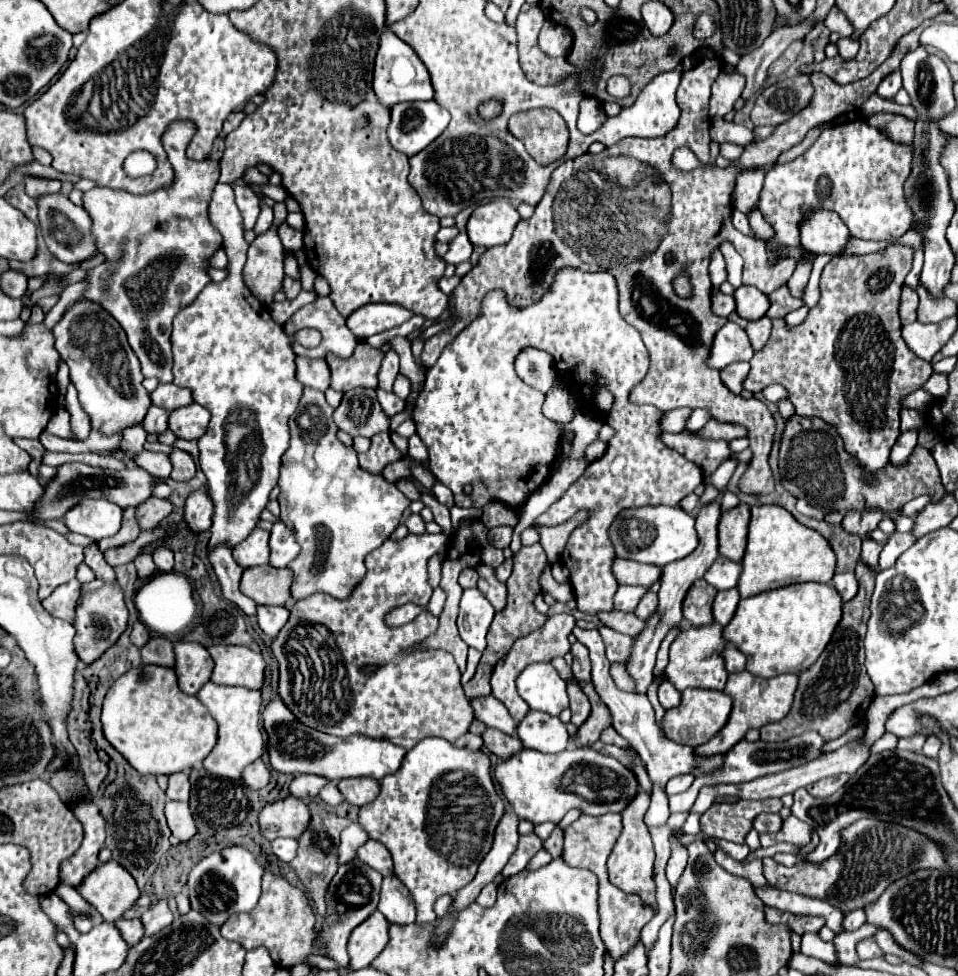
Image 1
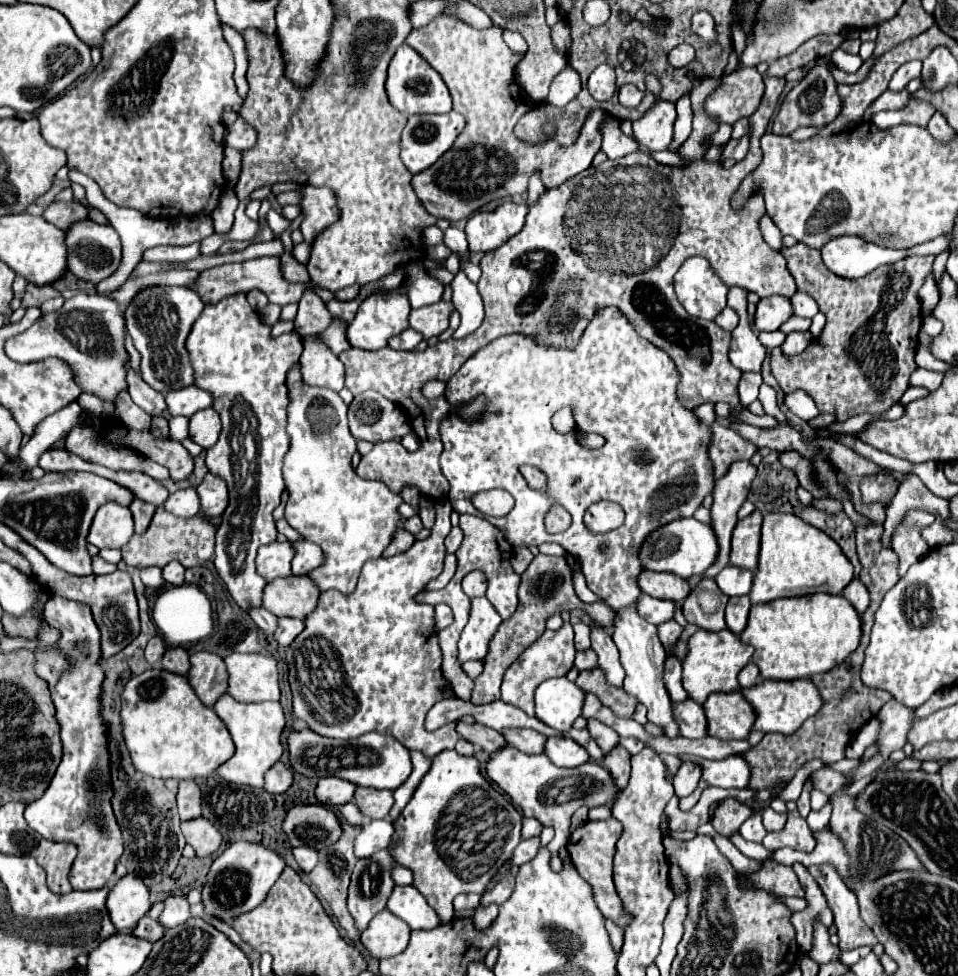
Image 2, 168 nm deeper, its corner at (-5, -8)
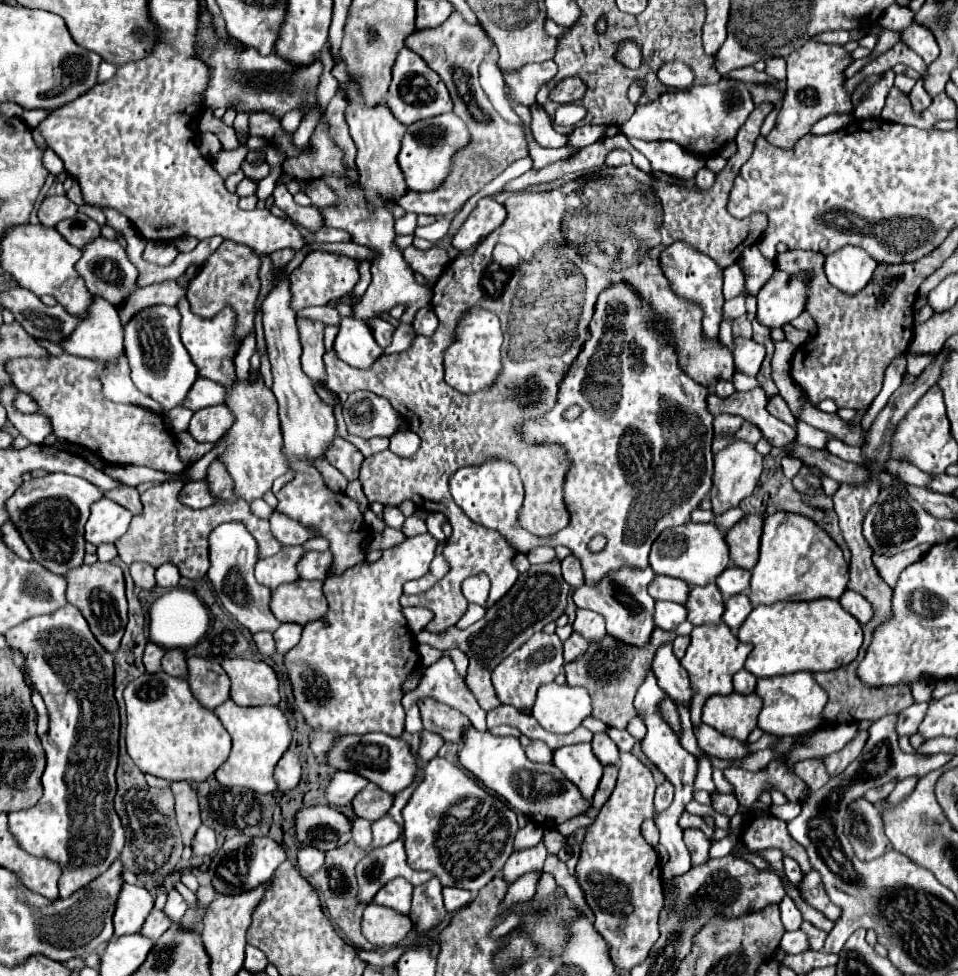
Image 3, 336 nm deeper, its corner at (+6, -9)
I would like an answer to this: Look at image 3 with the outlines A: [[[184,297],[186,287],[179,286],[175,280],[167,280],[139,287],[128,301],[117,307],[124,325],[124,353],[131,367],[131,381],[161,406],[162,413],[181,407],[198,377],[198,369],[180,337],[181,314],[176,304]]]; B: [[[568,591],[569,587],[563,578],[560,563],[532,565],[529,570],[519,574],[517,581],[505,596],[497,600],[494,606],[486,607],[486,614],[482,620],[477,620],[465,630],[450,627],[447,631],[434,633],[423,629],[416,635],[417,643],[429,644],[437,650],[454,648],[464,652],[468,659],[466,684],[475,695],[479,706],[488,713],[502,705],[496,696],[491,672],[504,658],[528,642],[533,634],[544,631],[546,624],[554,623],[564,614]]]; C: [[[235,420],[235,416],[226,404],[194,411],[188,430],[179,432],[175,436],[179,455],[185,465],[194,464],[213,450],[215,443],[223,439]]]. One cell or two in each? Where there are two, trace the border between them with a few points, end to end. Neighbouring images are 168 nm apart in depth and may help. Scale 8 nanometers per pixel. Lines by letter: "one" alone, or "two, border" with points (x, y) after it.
A: two, border (175, 306), (159, 304), (145, 307), (124, 325)
B: one
C: two, border (188, 430), (198, 441), (211, 441), (214, 444)

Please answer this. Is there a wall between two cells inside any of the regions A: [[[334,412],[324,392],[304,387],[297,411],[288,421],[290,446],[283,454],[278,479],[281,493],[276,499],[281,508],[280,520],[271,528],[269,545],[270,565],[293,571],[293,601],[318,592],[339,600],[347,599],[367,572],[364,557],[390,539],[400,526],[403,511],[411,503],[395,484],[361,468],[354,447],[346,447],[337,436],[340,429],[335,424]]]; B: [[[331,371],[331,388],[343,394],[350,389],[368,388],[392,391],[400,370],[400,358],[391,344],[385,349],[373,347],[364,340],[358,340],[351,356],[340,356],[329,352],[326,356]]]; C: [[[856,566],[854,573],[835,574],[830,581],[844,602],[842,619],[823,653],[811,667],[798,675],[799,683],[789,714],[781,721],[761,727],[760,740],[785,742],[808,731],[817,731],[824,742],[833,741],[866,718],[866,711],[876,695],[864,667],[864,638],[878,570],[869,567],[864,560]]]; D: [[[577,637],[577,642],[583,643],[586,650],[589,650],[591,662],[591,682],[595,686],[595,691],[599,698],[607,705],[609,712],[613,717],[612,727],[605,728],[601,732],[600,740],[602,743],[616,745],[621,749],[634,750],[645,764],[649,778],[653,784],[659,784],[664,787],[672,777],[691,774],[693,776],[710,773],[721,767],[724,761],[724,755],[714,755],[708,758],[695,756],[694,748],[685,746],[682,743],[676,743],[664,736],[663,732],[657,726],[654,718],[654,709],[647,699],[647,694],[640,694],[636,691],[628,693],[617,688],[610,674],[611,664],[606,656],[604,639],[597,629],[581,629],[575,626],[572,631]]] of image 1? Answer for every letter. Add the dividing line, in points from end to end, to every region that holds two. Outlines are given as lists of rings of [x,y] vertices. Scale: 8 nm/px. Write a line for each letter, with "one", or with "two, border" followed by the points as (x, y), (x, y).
A: two, border (279, 520), (293, 533), (300, 547), (299, 553), (288, 567)
B: two, border (385, 349), (378, 370), (378, 387)
C: two, border (854, 573), (857, 581), (857, 592), (852, 598), (844, 602)
D: two, border (612, 725), (622, 737), (632, 749)

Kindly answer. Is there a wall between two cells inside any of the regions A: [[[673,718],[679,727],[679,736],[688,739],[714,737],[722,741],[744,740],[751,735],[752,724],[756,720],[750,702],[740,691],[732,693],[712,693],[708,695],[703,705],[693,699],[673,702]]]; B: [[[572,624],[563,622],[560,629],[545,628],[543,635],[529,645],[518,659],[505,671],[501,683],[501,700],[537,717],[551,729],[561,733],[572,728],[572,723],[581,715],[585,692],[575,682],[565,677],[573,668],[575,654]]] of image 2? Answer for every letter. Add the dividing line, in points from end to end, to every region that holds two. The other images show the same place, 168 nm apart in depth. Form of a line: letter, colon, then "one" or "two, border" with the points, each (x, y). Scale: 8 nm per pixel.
A: two, border (703, 705), (706, 724), (705, 732), (707, 735)
B: two, border (564, 676), (559, 675), (546, 678), (535, 687), (533, 693), (535, 715)

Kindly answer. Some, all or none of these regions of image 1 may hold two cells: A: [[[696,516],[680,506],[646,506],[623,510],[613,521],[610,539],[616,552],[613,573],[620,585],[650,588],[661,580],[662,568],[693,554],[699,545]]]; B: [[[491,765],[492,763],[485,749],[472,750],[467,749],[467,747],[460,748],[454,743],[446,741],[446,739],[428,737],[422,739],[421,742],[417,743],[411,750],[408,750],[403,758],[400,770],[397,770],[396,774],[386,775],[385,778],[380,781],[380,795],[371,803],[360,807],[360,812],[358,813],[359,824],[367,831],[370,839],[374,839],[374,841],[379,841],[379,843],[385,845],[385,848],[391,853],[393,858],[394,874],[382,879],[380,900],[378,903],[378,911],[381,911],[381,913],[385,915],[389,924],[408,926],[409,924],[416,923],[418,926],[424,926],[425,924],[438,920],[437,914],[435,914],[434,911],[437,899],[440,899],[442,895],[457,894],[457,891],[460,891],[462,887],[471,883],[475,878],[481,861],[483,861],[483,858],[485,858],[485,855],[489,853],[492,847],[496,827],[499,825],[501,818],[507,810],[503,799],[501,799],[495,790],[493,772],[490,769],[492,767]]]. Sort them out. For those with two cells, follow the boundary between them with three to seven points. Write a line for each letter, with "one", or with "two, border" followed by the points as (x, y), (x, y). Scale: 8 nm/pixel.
A: two, border (616, 558), (628, 558), (662, 567)
B: two, border (394, 874), (408, 889), (410, 897), (414, 902), (416, 910), (415, 922)

